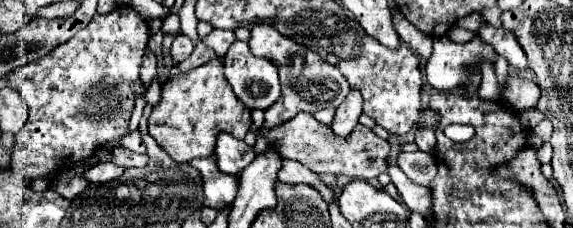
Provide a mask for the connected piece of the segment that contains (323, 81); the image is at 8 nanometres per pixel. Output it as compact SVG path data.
M267 24L253 26L249 44L251 44L249 48L255 56L269 58L275 66L281 68L279 78L283 82L279 101L281 105L273 105L267 109L261 130L271 130L271 128L291 120L299 112L311 112L313 114L313 112L323 110L323 108L337 108L351 90L345 76L339 72L337 66L327 64L317 52L297 44L295 40L281 36L273 26L267 26Z

